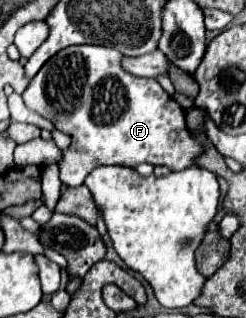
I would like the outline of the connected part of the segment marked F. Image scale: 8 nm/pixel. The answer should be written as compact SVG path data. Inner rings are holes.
M70 46L52 56L40 72L32 78L30 86L22 94L26 106L48 118L56 130L72 138L70 148L62 152L58 162L60 180L64 186L82 186L90 170L98 166L136 166L148 162L152 166L166 166L172 172L194 166L194 160L204 154L206 146L194 138L186 128L186 114L180 104L172 102L172 96L162 90L154 78L138 78L120 68L120 54L108 46Z

